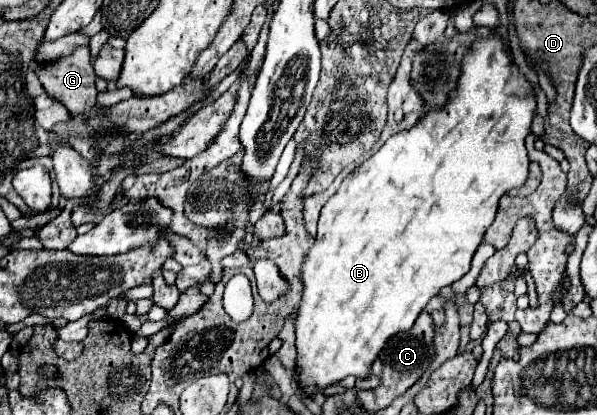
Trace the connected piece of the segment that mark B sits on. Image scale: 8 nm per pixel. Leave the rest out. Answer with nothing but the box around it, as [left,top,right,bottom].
[294,35,536,397]

